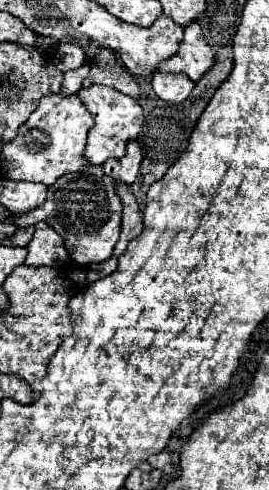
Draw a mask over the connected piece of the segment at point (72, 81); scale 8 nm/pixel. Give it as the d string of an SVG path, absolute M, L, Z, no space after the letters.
M82 64L80 68L76 70L70 70L64 74L64 86L62 86L62 94L70 96L70 94L76 94L80 88L82 88L82 80L88 76L88 64Z

